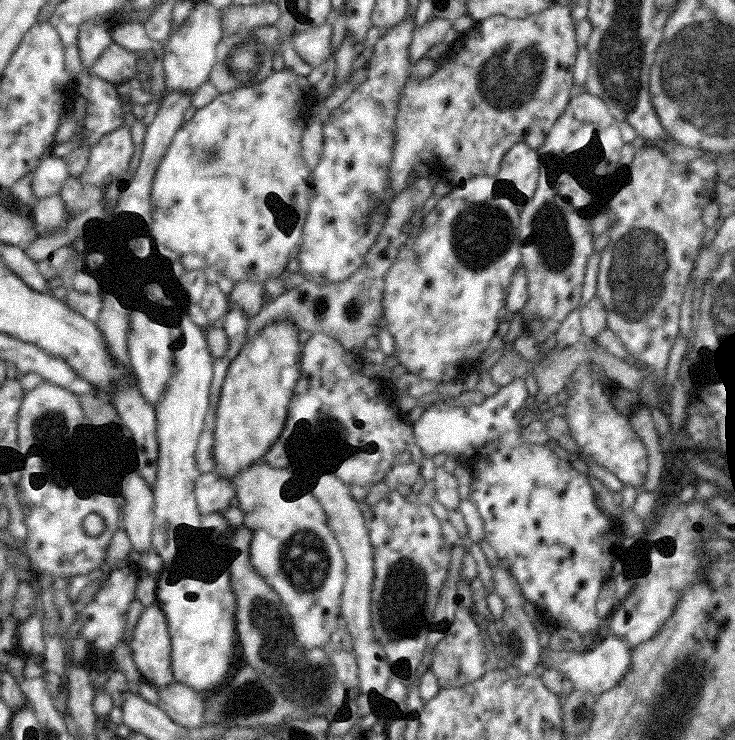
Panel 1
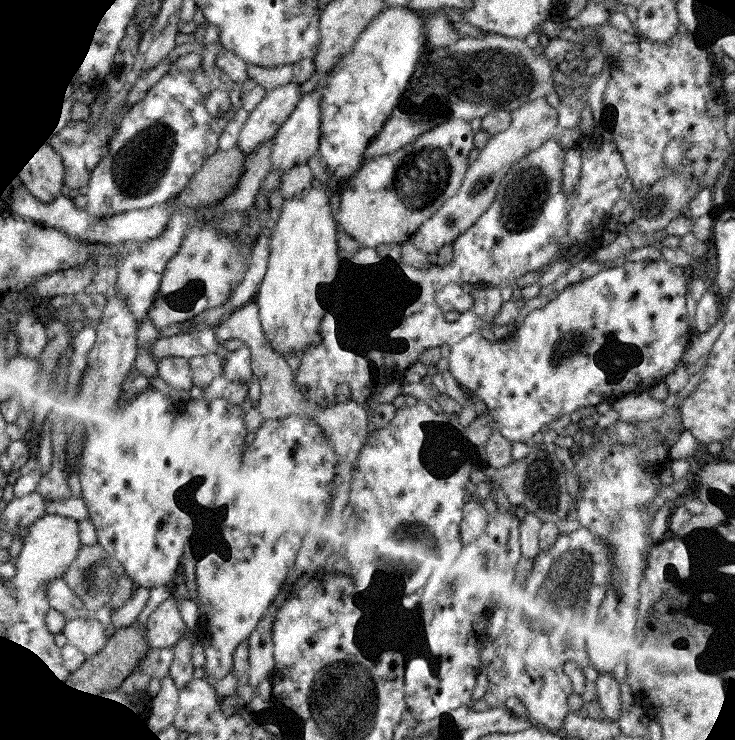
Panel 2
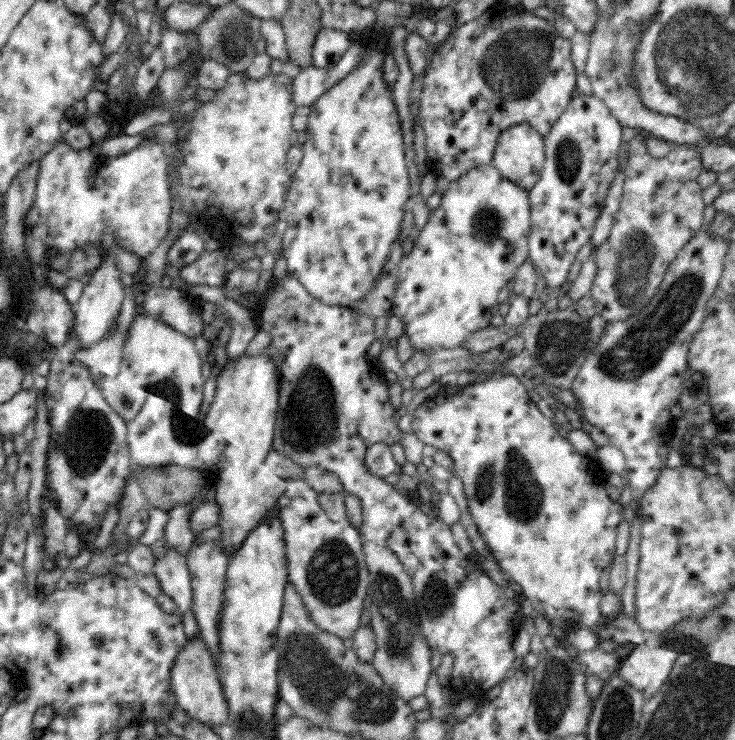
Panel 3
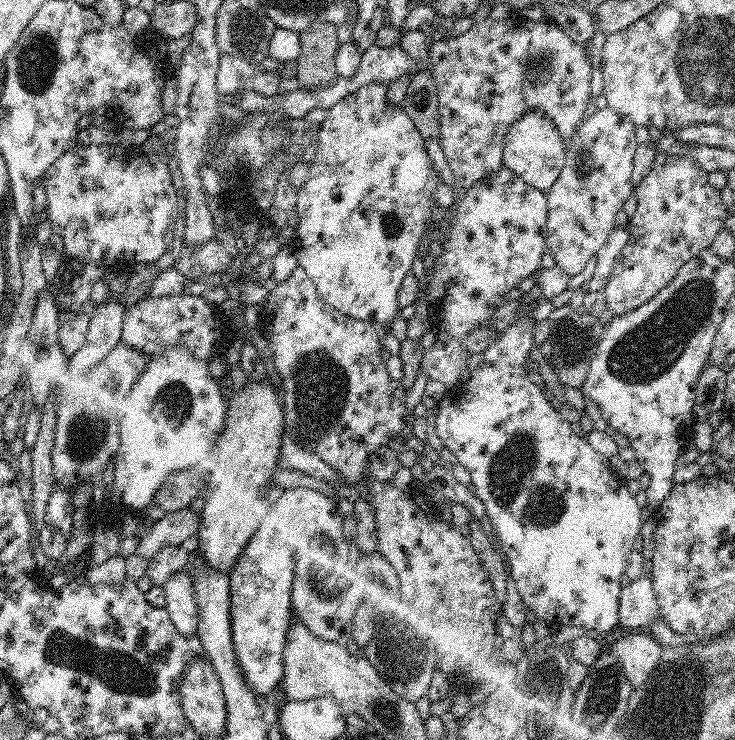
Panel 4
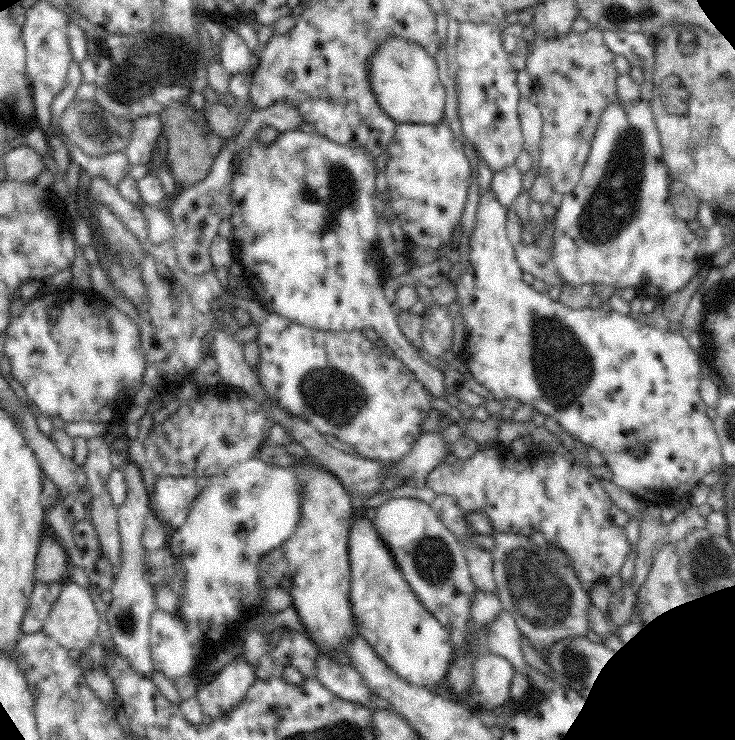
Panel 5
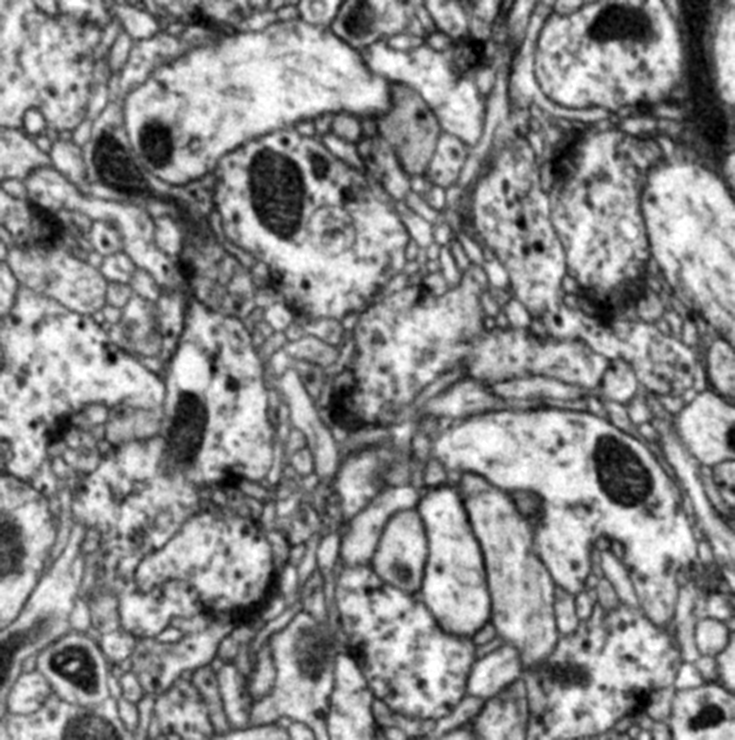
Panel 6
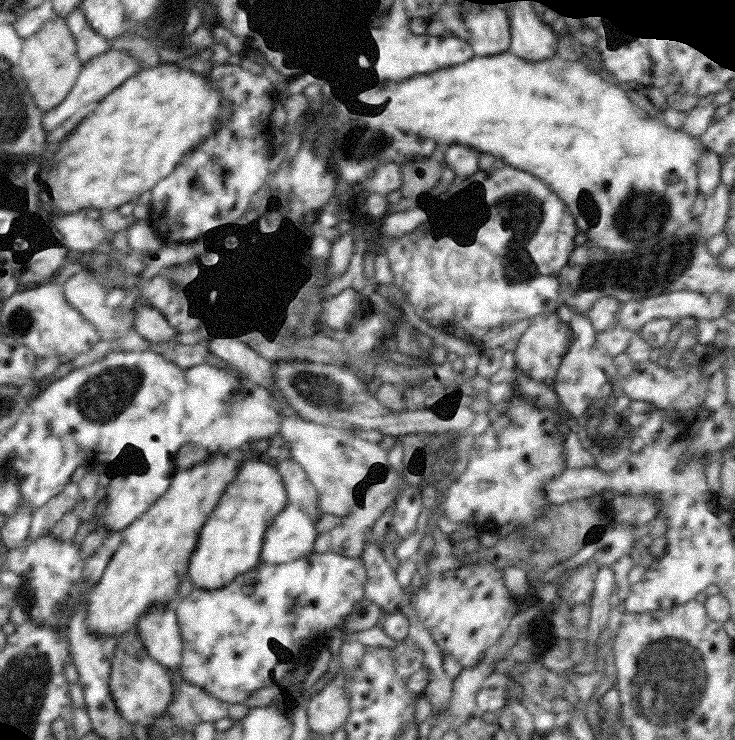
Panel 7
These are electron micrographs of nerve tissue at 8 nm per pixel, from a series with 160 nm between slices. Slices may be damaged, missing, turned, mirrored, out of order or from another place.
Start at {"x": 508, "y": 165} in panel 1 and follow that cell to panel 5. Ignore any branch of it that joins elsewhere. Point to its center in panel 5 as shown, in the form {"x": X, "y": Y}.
{"x": 406, "y": 79}

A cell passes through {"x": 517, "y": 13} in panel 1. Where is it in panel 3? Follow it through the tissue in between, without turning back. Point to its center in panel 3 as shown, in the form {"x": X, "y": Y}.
{"x": 583, "y": 11}

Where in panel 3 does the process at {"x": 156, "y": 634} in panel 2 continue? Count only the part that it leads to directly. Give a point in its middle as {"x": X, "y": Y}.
{"x": 330, "y": 46}

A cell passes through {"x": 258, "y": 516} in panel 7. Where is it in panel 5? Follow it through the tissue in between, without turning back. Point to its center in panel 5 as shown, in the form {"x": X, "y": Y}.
{"x": 388, "y": 615}

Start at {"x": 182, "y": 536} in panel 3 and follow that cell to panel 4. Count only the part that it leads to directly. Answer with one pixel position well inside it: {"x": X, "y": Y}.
{"x": 171, "y": 560}

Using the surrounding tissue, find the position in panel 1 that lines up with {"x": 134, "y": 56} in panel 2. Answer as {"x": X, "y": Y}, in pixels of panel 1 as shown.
{"x": 1, "y": 524}

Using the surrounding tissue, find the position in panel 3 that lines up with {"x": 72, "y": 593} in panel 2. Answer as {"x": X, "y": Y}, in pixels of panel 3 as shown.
{"x": 217, "y": 22}

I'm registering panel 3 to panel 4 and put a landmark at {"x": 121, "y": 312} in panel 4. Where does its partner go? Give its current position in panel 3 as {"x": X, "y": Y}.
{"x": 113, "y": 309}

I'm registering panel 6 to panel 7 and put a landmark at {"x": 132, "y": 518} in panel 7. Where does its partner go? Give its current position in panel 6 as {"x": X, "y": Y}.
{"x": 550, "y": 583}

